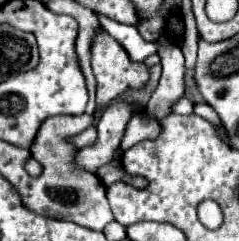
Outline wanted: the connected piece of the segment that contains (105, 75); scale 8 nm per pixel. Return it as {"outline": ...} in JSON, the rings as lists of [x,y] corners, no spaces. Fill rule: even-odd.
{"outline":[[[105,30],[97,32],[91,44],[91,68],[97,80],[97,108],[103,108],[107,102],[111,102],[115,96],[119,96],[125,90],[143,90],[149,80],[149,66],[143,62],[133,62],[125,48],[111,38]]]}

